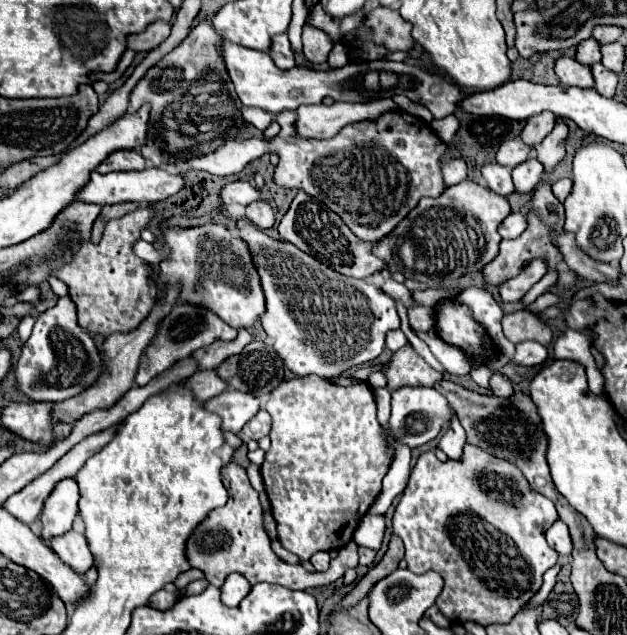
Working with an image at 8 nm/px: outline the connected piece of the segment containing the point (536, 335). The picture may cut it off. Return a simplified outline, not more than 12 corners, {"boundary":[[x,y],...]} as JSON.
{"boundary":[[532,311],[506,313],[504,337],[552,343],[550,327]]}

